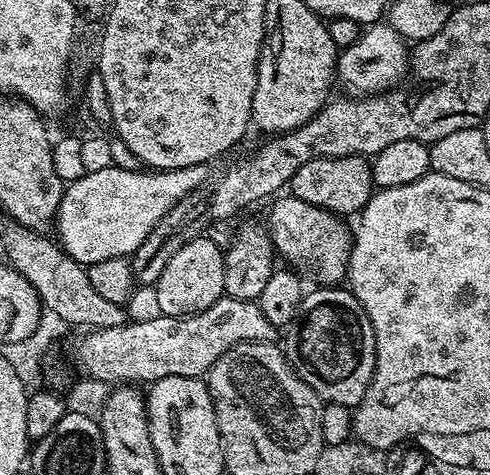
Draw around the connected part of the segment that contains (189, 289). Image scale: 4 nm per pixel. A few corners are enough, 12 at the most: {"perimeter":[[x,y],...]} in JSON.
{"perimeter":[[184,243],[153,286],[157,312],[191,317],[224,295],[224,249]]}

